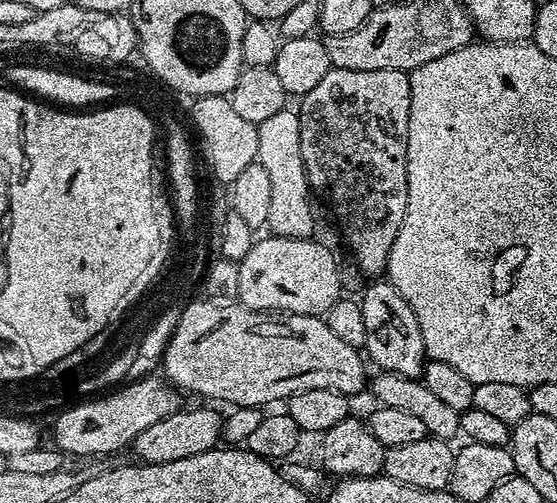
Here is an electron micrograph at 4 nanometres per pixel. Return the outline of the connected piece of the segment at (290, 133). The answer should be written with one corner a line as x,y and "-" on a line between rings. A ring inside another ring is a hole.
290,107
281,109
276,111
276,115
264,119
264,123
260,123
257,127
256,164
264,167
272,190
265,228
275,237
302,240
313,238
314,209
310,206
312,194
308,175
304,171
304,155
300,155
300,119
297,112

